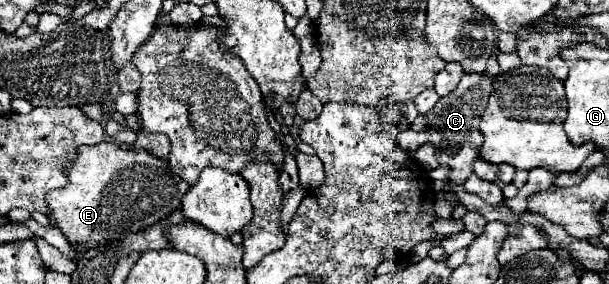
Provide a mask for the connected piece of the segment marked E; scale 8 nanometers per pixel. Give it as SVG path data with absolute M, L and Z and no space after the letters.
M103 141L93 147L79 147L79 155L71 167L65 171L69 183L61 189L47 193L47 209L51 221L61 229L67 241L75 247L77 259L81 259L91 247L99 247L103 243L111 243L125 233L135 233L155 225L157 221L171 215L175 209L181 207L183 195L191 189L183 179L179 179L171 169L169 163L163 159L153 157L147 151L123 149L117 143Z

